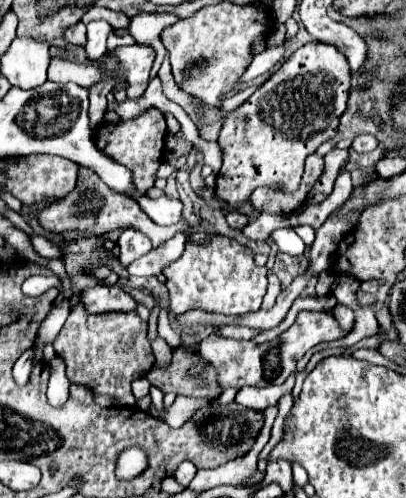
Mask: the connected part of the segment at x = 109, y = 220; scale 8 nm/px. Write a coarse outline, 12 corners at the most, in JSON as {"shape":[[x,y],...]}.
{"shape":[[80,167],[68,197],[38,215],[64,239],[134,227],[152,247],[190,225],[160,227],[136,201]]}

